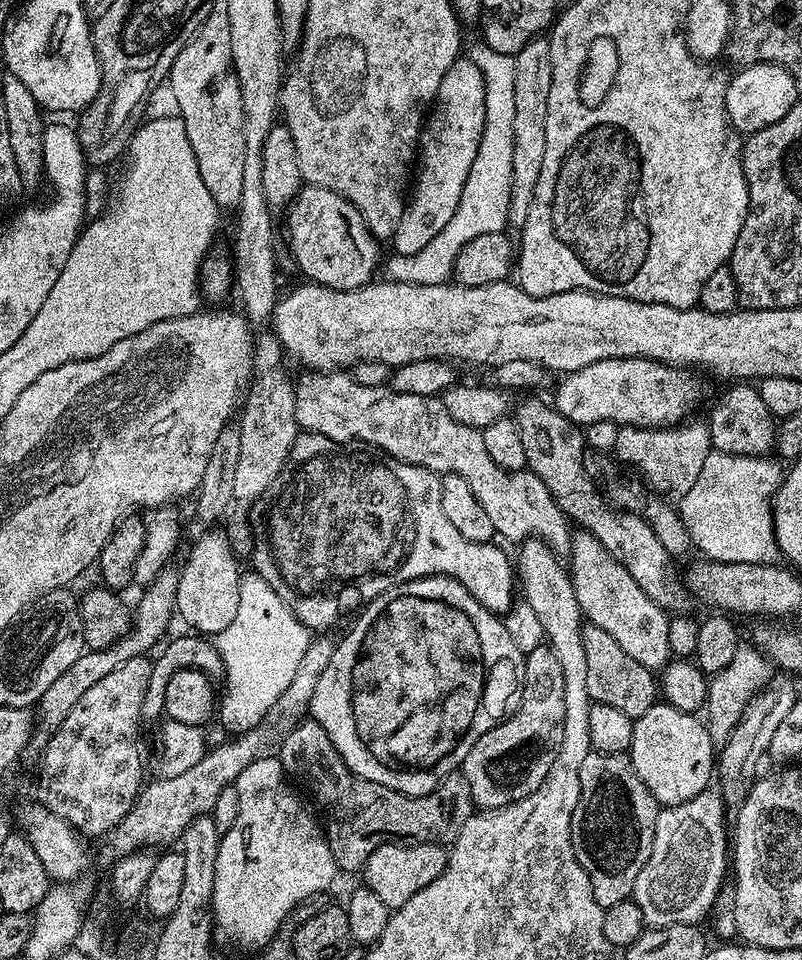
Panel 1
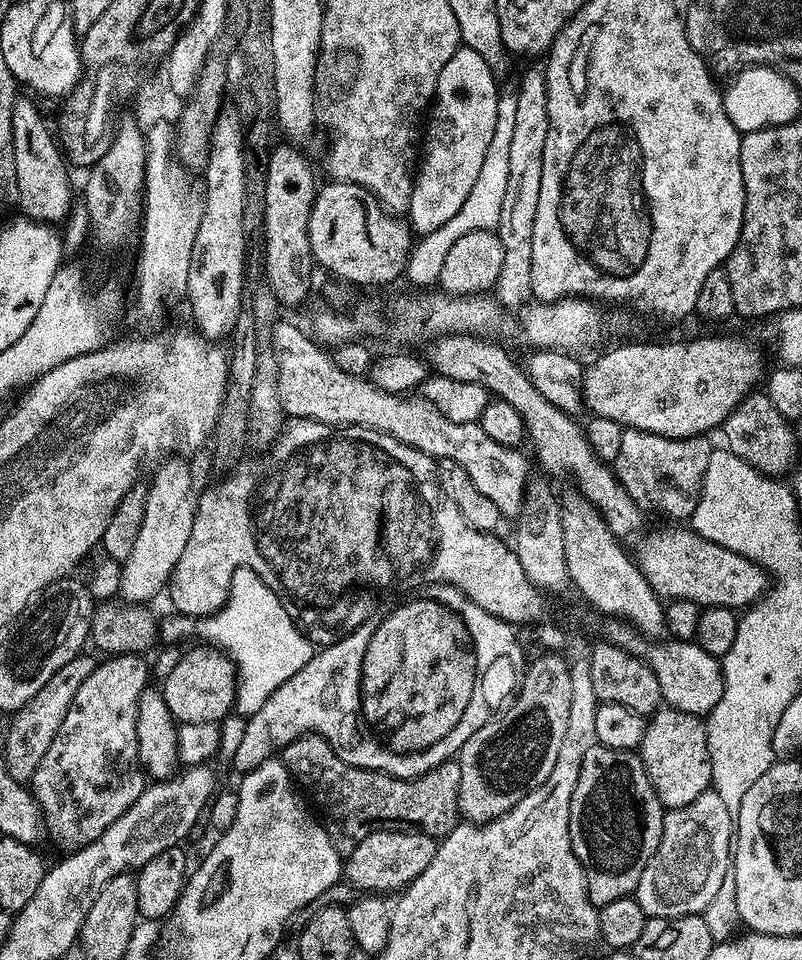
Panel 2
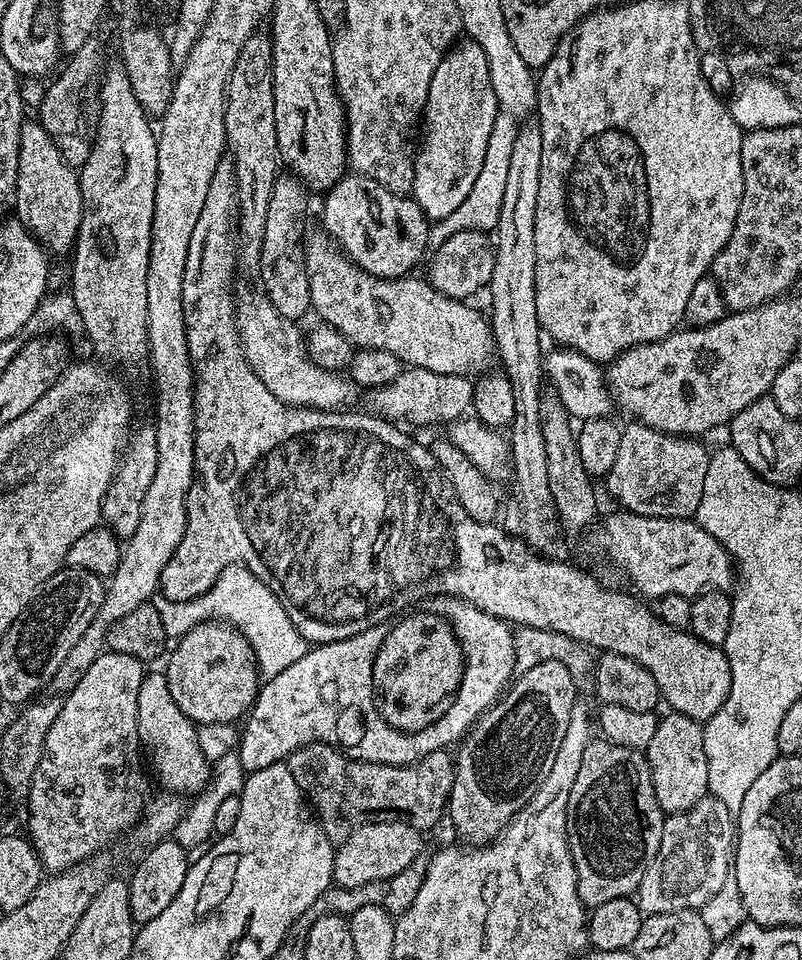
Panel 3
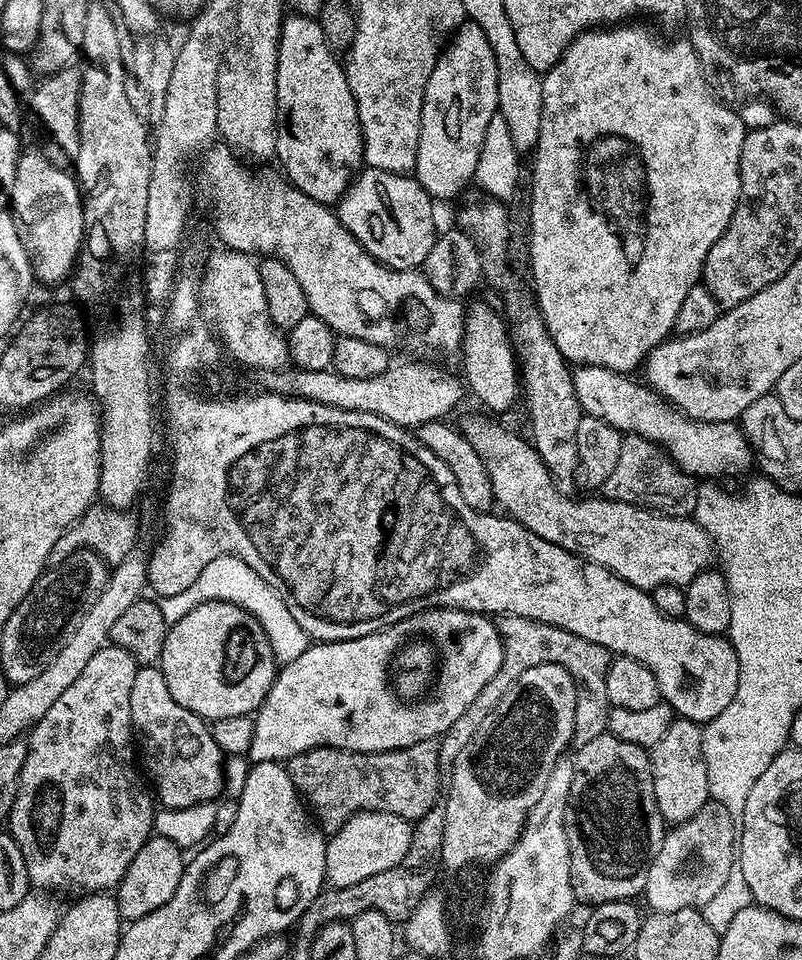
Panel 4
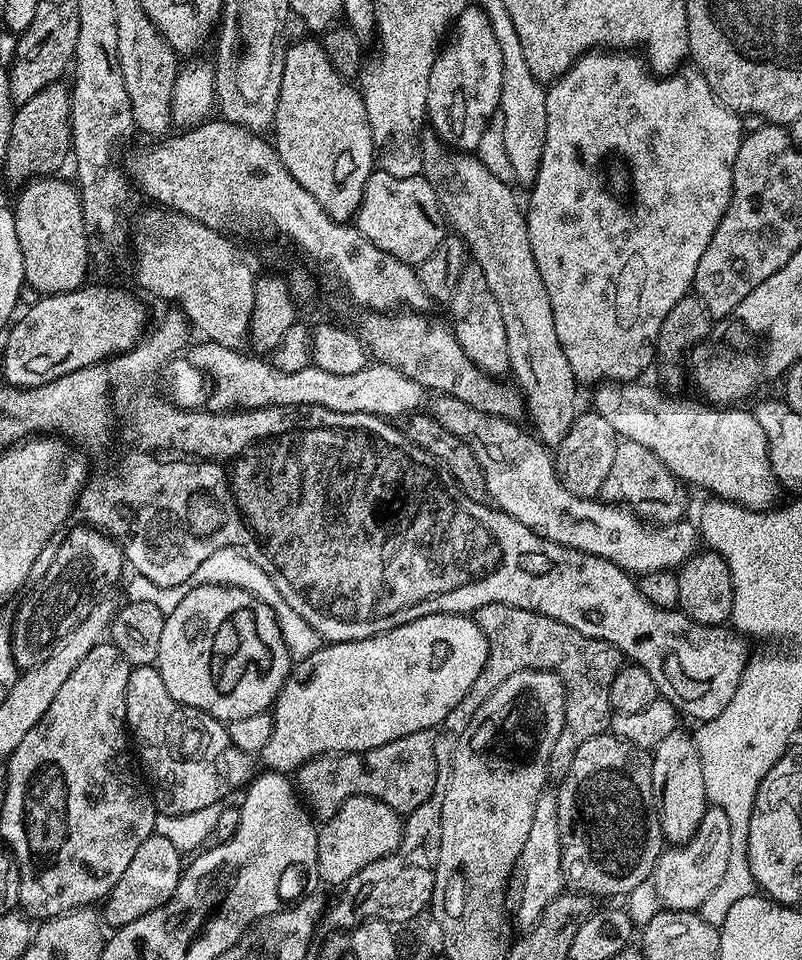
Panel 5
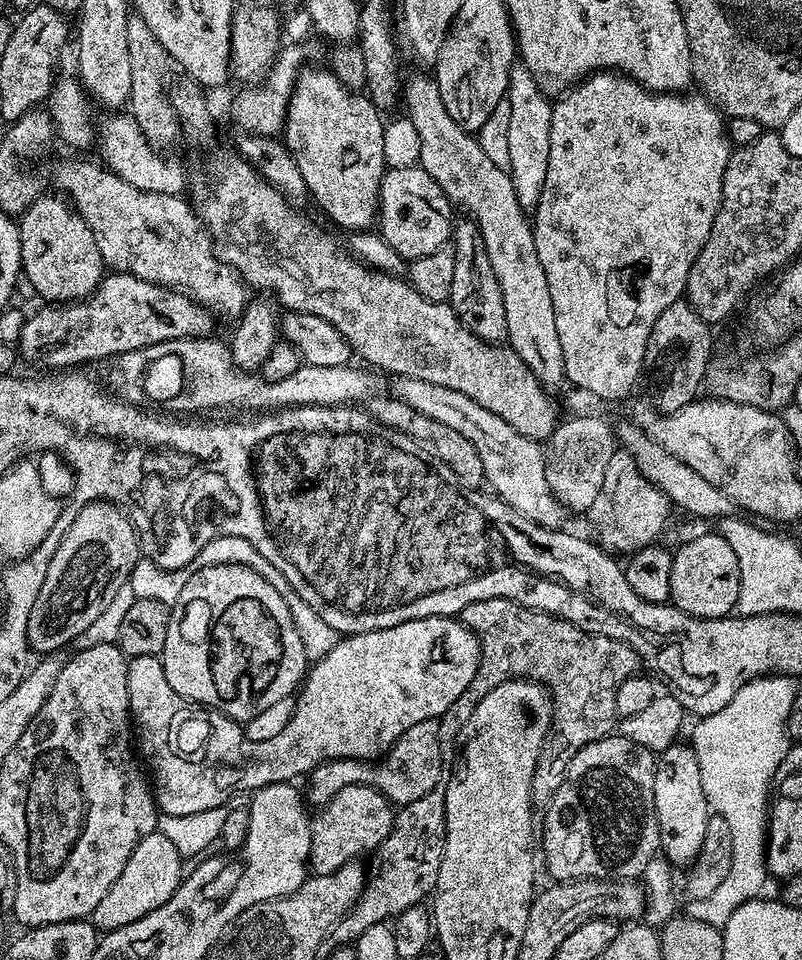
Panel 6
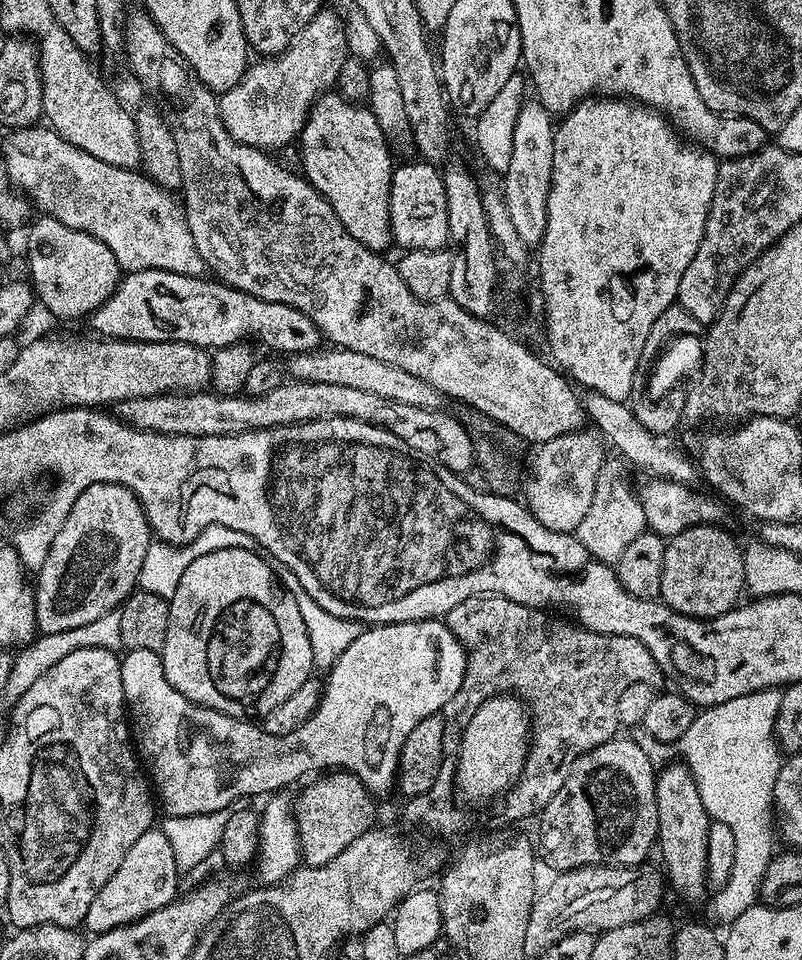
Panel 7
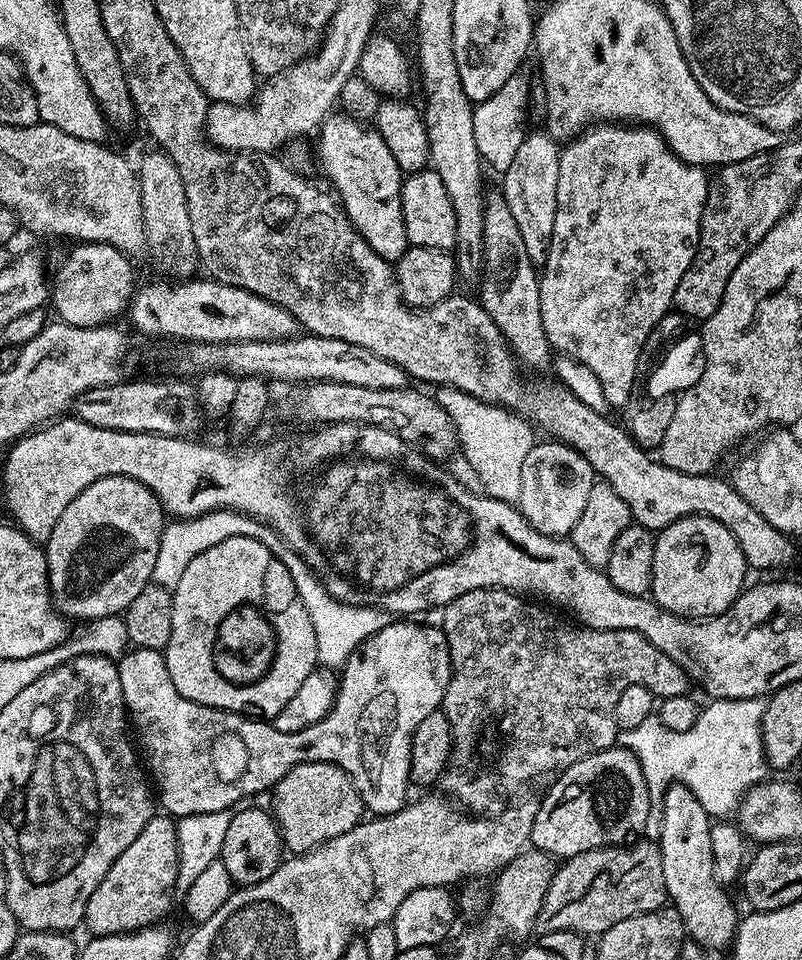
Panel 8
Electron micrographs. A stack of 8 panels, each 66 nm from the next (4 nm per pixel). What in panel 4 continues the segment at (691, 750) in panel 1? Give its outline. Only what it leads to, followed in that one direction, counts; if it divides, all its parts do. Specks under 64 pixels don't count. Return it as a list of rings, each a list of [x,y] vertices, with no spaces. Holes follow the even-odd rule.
[[[676,718],[666,730],[666,734],[662,734],[662,738],[658,738],[656,745],[650,749],[654,798],[658,802],[658,810],[665,825],[675,826],[694,818],[694,814],[698,814],[698,810],[702,810],[702,806],[710,799],[703,741],[701,725],[695,720]]]

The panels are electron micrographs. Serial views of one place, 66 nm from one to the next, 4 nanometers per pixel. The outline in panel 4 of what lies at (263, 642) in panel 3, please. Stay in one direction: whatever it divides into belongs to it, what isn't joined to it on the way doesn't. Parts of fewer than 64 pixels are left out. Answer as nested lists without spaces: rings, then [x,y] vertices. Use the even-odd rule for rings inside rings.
[[[221,554],[218,558],[214,558],[214,562],[210,562],[210,566],[206,566],[206,570],[202,570],[202,574],[198,574],[198,578],[194,578],[194,582],[186,586],[186,590],[182,590],[182,594],[161,596],[156,600],[156,605],[158,610],[162,610],[164,617],[179,618],[185,616],[187,612],[192,612],[194,606],[205,604],[207,600],[239,604],[264,631],[264,638],[272,650],[273,657],[281,665],[294,662],[294,658],[301,656],[310,646],[310,637],[302,630],[302,626],[298,626],[298,622],[294,622],[294,614],[286,610],[286,602],[282,602],[280,595],[237,556]]]

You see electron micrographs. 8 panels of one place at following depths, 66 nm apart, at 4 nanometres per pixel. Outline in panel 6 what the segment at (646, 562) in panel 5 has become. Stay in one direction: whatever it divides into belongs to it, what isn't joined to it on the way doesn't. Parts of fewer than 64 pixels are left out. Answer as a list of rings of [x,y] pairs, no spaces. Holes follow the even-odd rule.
[[[405,376],[395,377],[391,382],[390,392],[395,399],[406,402],[406,406],[414,406],[418,414],[426,414],[426,418],[434,418],[434,422],[451,426],[453,430],[458,430],[458,434],[462,434],[462,438],[468,439],[474,450],[478,450],[478,458],[482,458],[487,487],[492,487],[499,499],[542,528],[560,530],[565,527],[566,510],[558,498],[554,498],[546,482],[545,449],[537,441],[518,434],[510,422],[502,422],[498,414],[486,410],[486,406],[478,406],[474,398],[466,398],[466,394],[458,394],[458,390]]]

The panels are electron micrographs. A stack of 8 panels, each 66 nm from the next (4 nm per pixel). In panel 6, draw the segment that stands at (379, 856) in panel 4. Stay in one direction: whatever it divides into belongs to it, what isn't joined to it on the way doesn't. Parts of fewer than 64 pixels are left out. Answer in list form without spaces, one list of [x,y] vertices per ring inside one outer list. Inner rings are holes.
[[[365,784],[342,786],[333,800],[317,812],[320,813],[311,817],[312,849],[308,863],[318,876],[334,874],[342,866],[360,858],[363,852],[372,852],[376,847],[379,849],[392,833],[393,805],[377,788]]]

